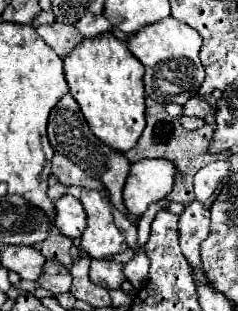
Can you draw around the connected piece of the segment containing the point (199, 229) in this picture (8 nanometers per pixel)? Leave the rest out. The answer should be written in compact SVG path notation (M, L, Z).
M194 200L186 206L186 210L180 214L180 248L186 256L192 276L196 282L202 282L204 286L210 286L210 282L204 276L202 264L200 264L200 244L206 240L210 232L210 210Z

